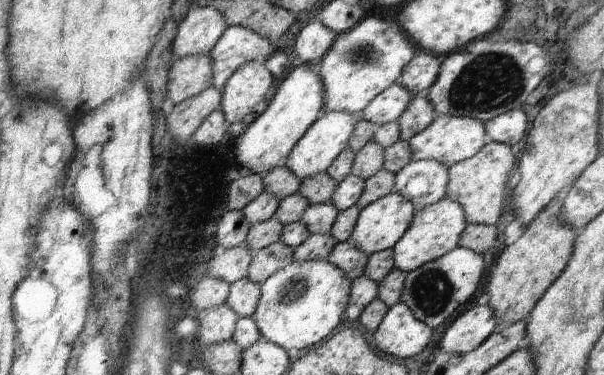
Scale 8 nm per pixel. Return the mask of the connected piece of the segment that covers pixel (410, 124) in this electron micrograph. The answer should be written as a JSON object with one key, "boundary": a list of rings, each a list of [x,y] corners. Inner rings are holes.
{"boundary":[[[413,96],[405,111],[395,121],[400,139],[407,142],[415,134],[429,127],[436,117],[437,113],[427,98]]]}

